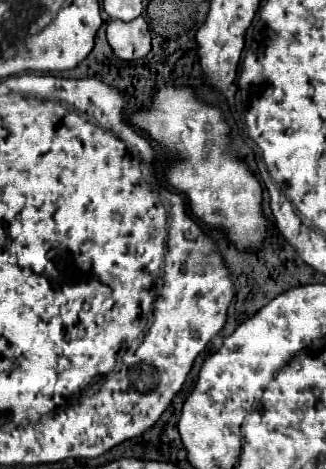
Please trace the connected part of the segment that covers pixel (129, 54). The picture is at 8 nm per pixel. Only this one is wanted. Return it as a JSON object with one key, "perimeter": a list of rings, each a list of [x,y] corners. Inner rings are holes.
{"perimeter":[[[138,17],[128,23],[110,21],[106,35],[108,35],[108,43],[110,43],[114,55],[124,61],[142,59],[152,49],[150,31],[148,31],[148,23],[144,21],[144,17]]]}

